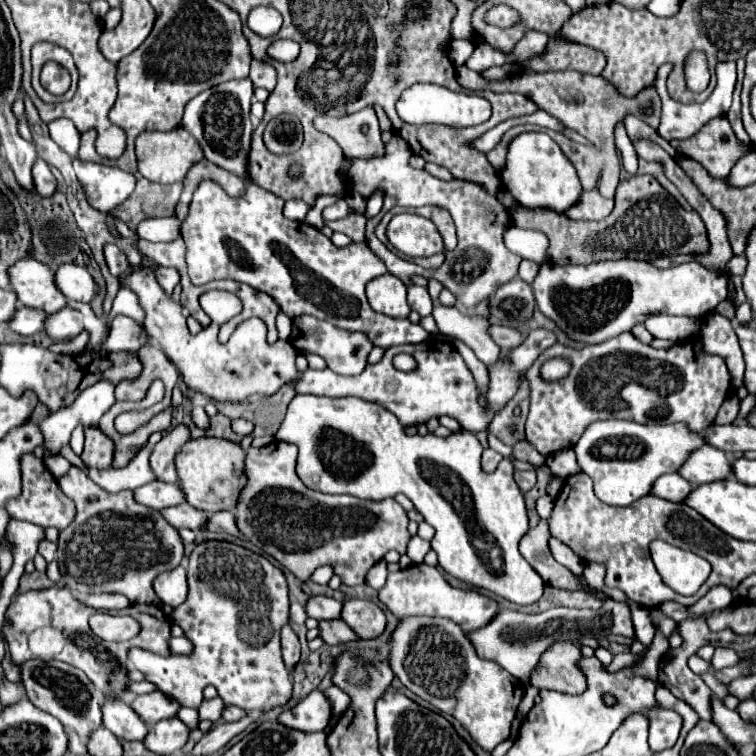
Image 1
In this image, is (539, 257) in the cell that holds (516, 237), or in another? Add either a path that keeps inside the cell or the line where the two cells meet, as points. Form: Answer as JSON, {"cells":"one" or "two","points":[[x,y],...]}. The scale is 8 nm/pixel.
{"cells":"one","points":[[531,243]]}

